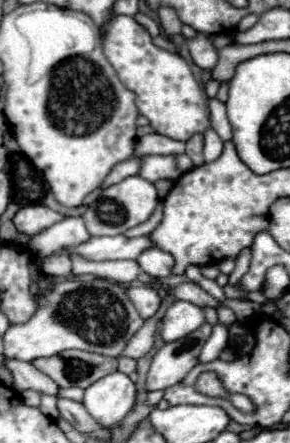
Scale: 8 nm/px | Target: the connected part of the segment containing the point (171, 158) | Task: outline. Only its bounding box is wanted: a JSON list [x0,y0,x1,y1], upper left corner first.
[139,155,181,183]

